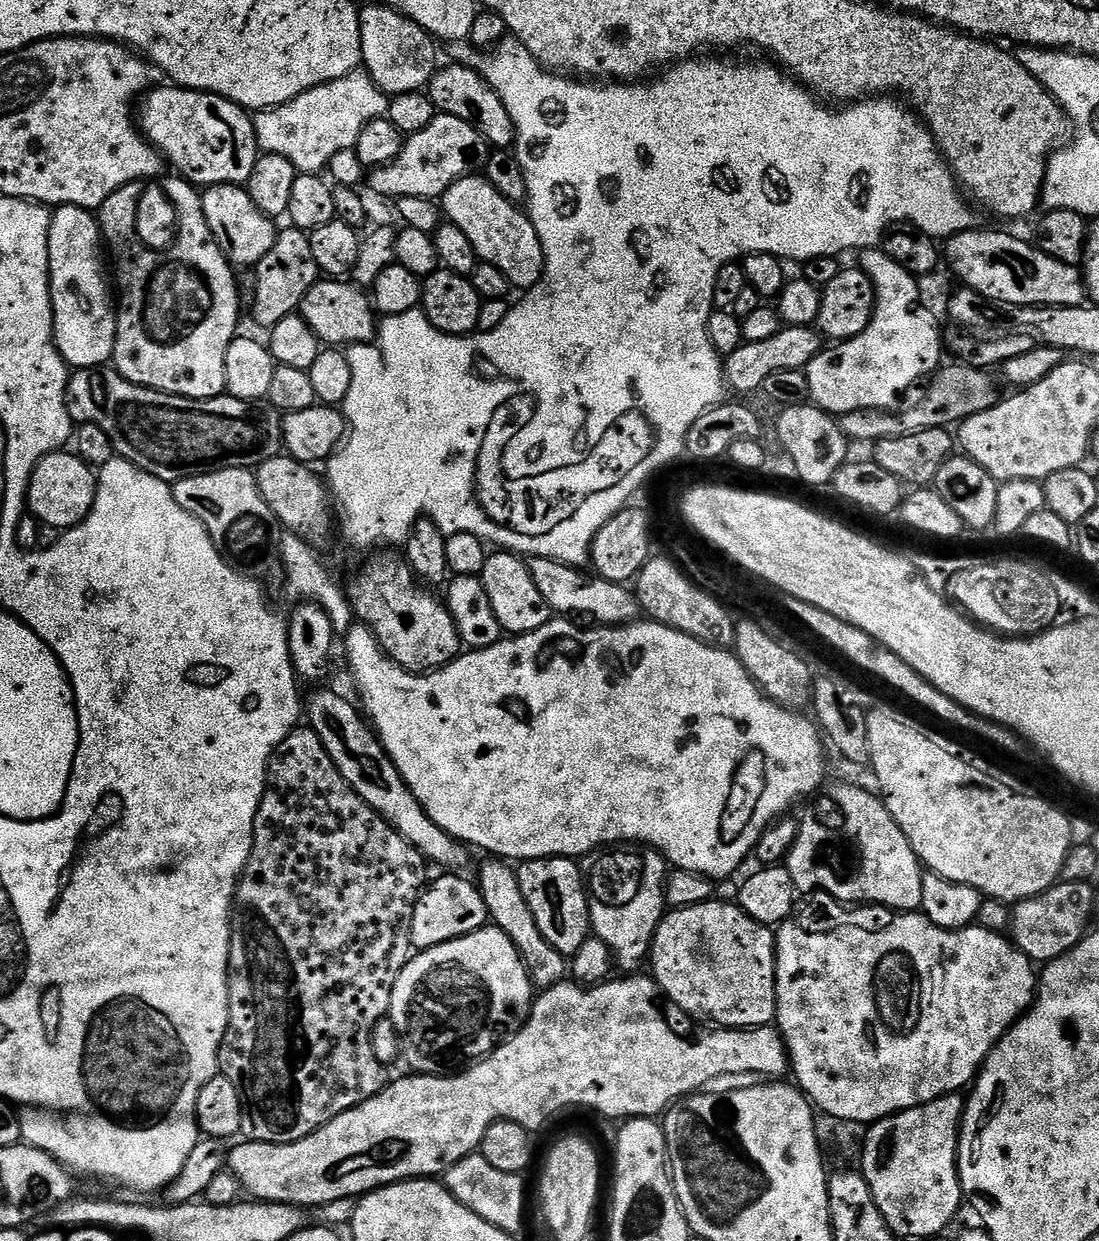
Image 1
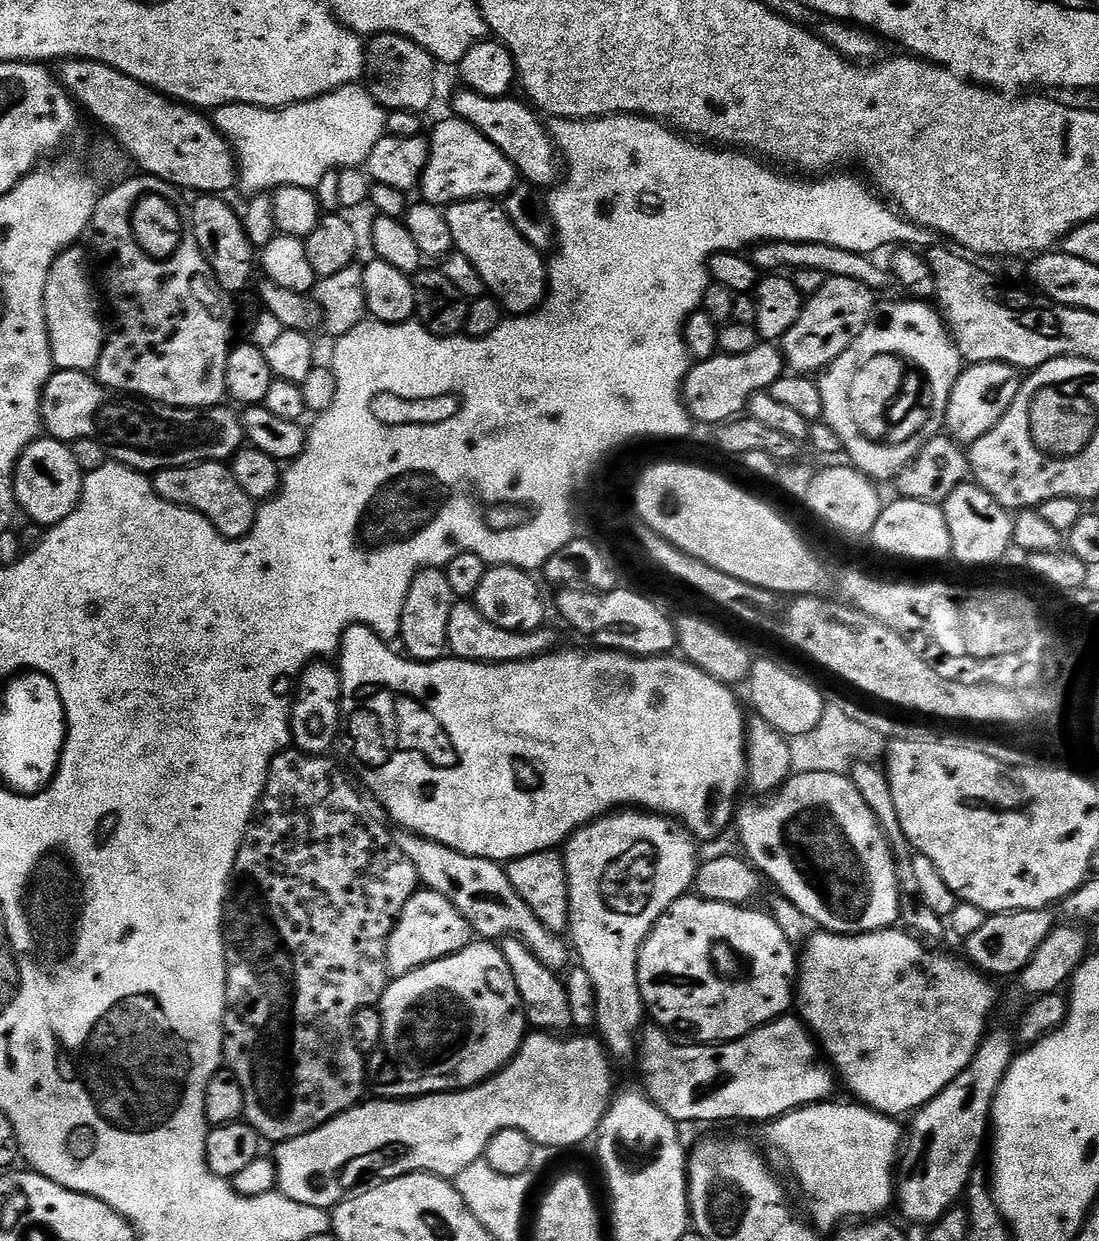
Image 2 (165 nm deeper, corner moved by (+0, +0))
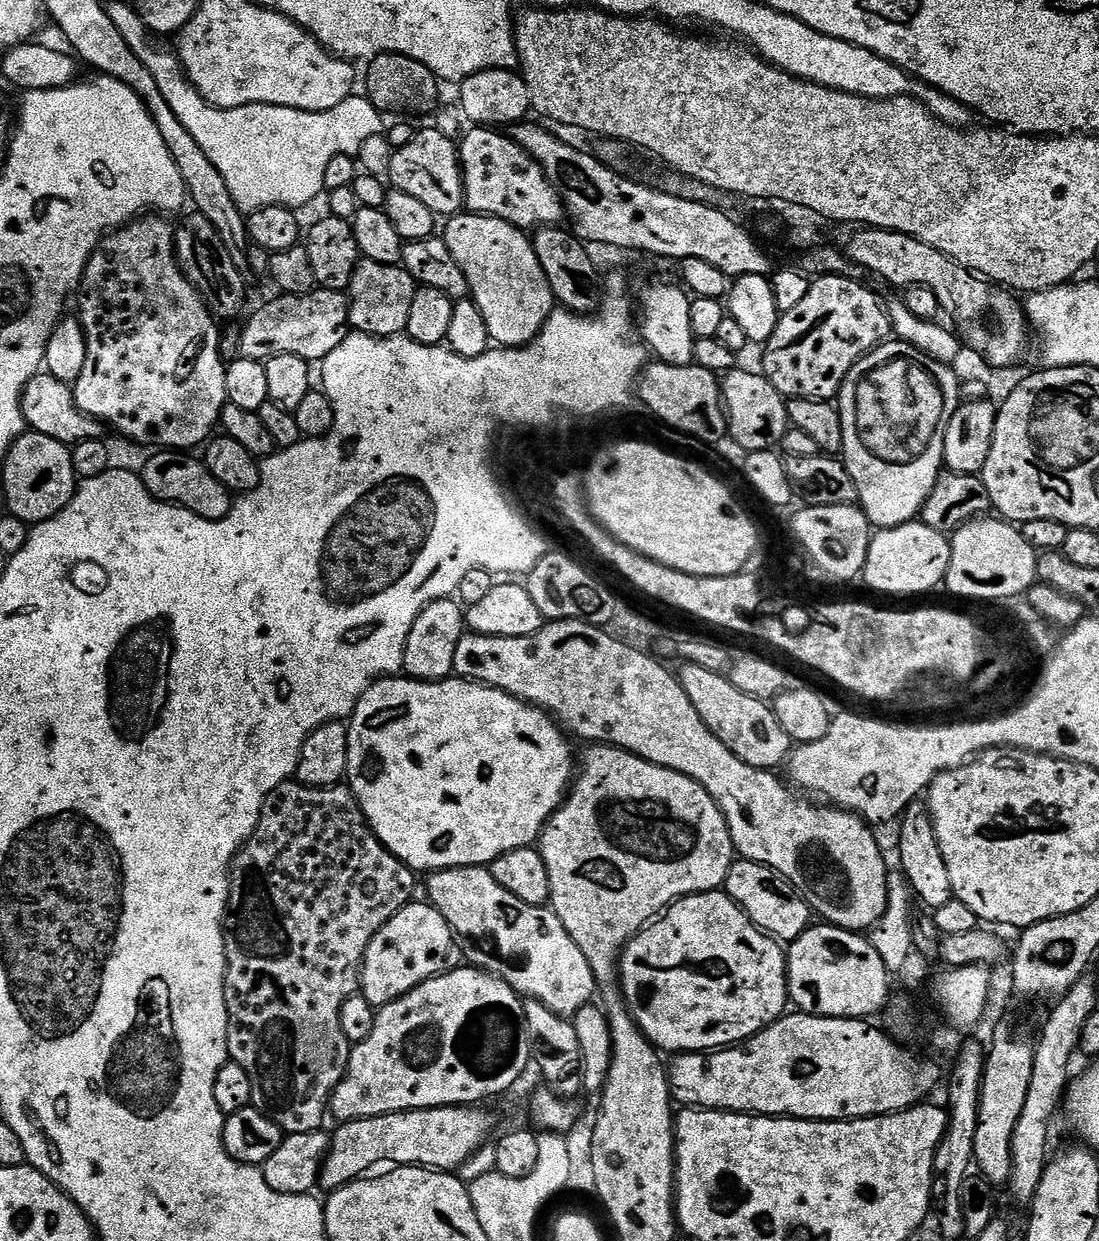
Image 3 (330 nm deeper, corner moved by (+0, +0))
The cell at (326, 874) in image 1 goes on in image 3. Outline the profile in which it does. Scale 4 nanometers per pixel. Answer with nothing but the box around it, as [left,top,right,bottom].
[224,782,417,1134]

